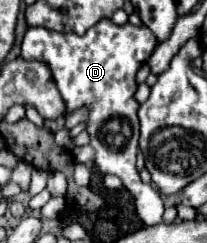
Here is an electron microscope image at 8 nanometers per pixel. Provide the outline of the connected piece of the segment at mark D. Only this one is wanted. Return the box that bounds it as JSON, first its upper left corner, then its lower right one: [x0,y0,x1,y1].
[22,19,164,225]

